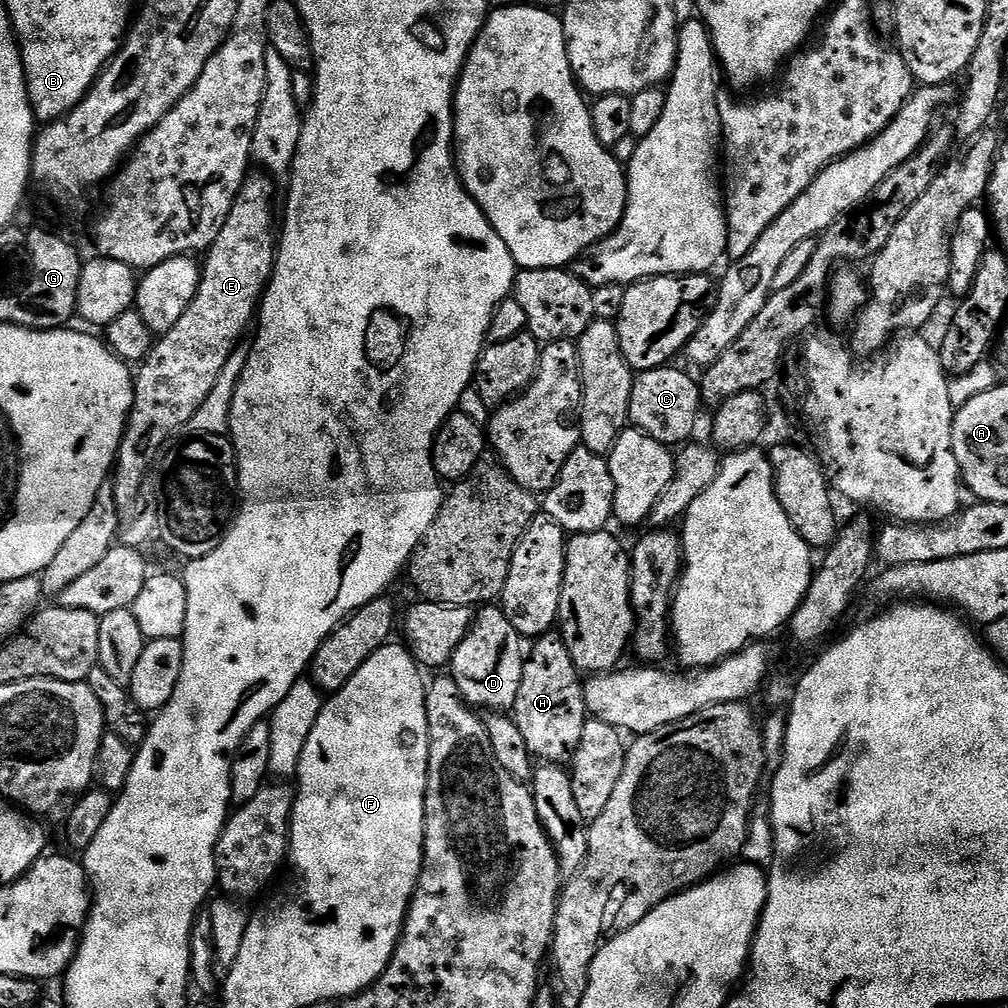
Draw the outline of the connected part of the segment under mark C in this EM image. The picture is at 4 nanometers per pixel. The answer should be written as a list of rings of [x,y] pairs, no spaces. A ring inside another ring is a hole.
[[[677,366],[641,372],[632,381],[628,420],[650,438],[669,446],[680,446],[696,428],[696,415],[702,409],[700,385]]]

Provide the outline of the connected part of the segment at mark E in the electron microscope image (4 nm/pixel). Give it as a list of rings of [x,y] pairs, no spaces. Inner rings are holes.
[[[250,174],[244,179],[244,185],[236,196],[234,206],[218,238],[209,246],[203,257],[200,285],[190,306],[186,306],[186,314],[178,318],[178,326],[174,326],[174,330],[163,333],[153,343],[148,357],[140,361],[135,369],[132,413],[128,416],[128,424],[124,428],[118,459],[114,465],[113,488],[121,517],[131,517],[137,511],[135,510],[136,503],[140,500],[140,491],[143,490],[144,479],[148,476],[148,460],[161,455],[162,449],[173,439],[171,436],[179,428],[187,429],[198,406],[202,406],[202,402],[206,402],[206,398],[210,395],[210,390],[214,390],[214,382],[218,382],[218,374],[222,374],[222,366],[226,366],[232,351],[243,341],[240,339],[243,338],[248,323],[250,323],[249,328],[253,323],[252,315],[255,312],[257,315],[261,307],[264,289],[268,287],[272,278],[272,266],[278,259],[278,240],[274,235],[274,228],[272,232],[272,183],[274,180],[271,175],[259,175]]]

